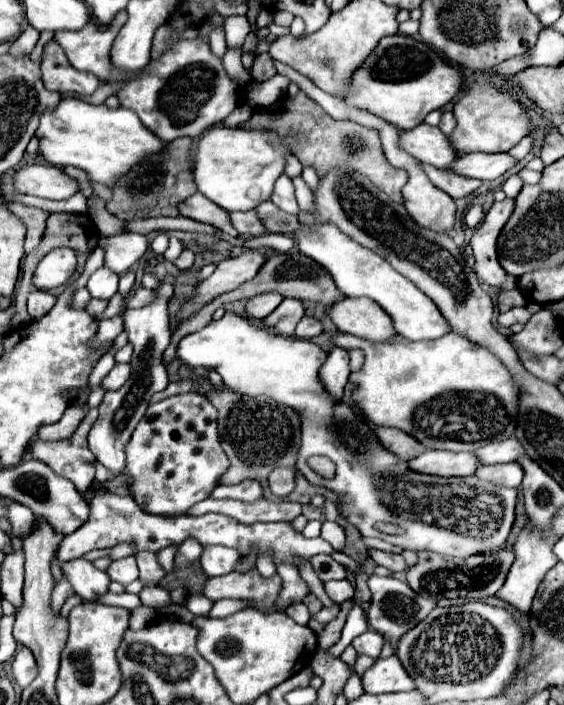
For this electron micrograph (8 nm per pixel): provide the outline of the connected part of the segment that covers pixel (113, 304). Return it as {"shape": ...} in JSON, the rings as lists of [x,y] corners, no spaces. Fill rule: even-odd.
{"shape":[[[117,292],[111,300],[109,300],[109,306],[107,306],[107,310],[103,312],[103,316],[97,316],[97,320],[101,320],[101,318],[111,318],[111,316],[117,316],[119,312],[121,312],[121,304],[123,304],[123,300],[127,298],[127,294],[121,294],[121,292]]]}

